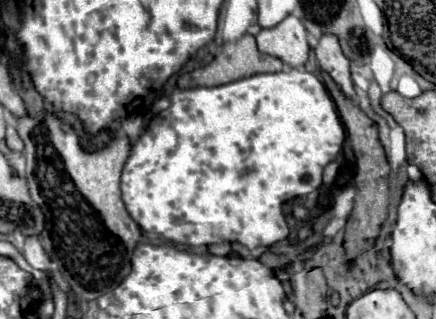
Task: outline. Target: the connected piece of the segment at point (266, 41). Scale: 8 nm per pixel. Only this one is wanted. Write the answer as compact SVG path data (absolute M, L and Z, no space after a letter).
M286 16L280 24L272 28L262 28L256 36L258 50L280 58L290 68L304 66L308 60L308 32L296 16Z

